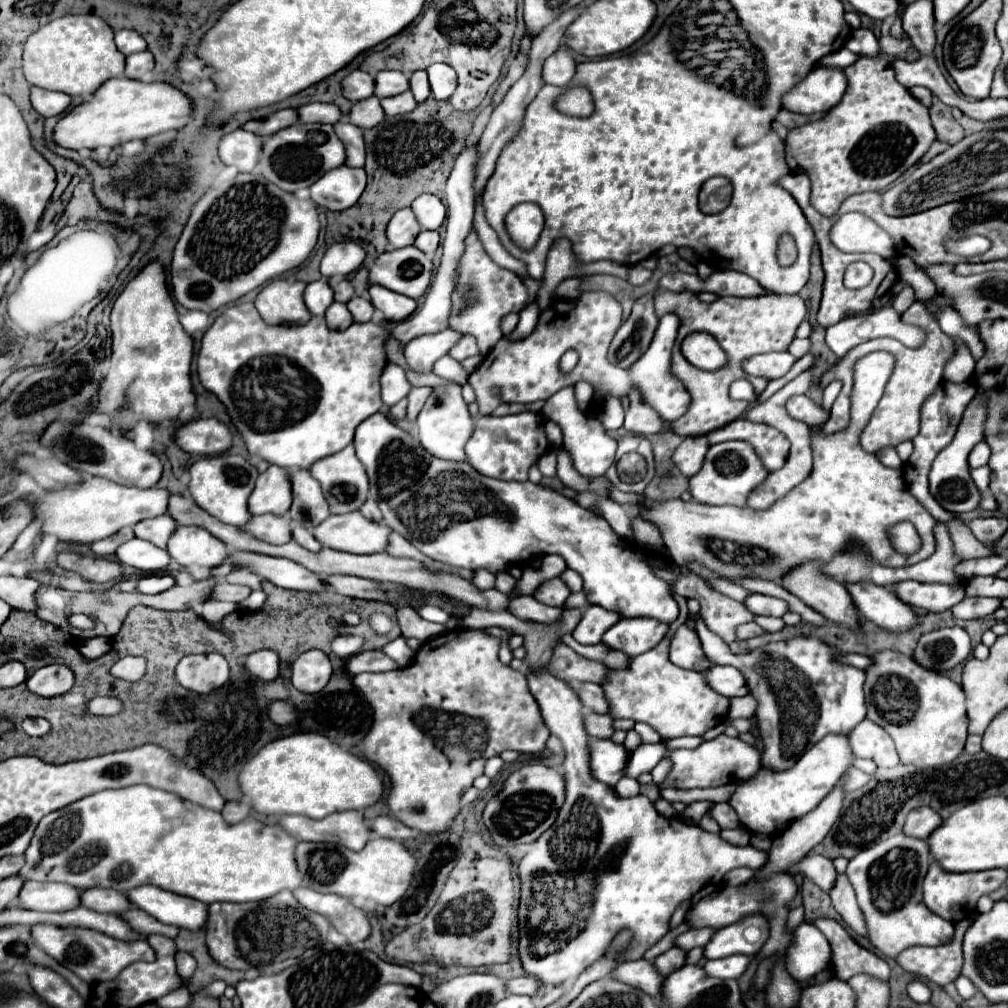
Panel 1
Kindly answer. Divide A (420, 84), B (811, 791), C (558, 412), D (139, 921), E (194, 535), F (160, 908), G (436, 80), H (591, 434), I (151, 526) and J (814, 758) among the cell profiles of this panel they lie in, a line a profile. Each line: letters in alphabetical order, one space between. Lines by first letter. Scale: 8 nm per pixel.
A
B J
C H
D
E
F
G
I

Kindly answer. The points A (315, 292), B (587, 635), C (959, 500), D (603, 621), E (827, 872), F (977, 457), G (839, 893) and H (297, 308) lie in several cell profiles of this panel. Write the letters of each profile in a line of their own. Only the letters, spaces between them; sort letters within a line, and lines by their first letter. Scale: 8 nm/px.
A
B D
C
E
F
G
H

